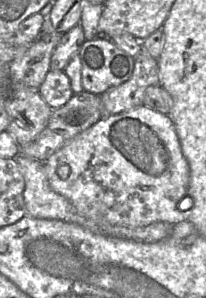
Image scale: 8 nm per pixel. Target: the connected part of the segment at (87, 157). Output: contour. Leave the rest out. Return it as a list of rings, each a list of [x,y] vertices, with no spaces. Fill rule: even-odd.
[[[141,105],[105,116],[43,162],[52,190],[68,199],[85,217],[128,227],[142,227],[155,222],[174,225],[188,220],[190,210],[181,210],[179,203],[187,196],[190,169],[174,123],[167,114]]]

